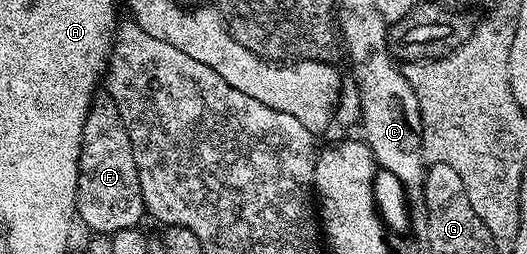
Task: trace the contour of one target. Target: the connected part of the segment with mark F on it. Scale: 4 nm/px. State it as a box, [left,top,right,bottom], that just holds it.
[76,92,146,236]

